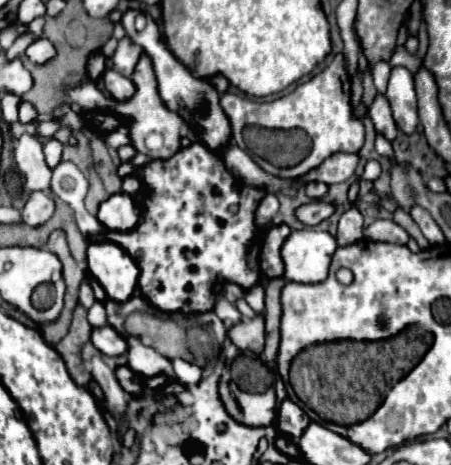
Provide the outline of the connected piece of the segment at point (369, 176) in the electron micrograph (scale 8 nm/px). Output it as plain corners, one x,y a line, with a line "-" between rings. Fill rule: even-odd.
370,160
366,163
364,172
361,176
362,180
374,181
381,174
381,166
380,163
378,165
378,161

